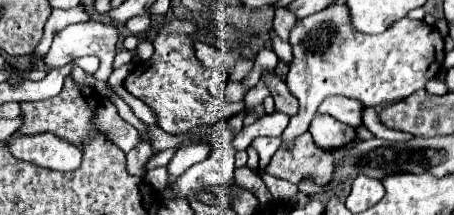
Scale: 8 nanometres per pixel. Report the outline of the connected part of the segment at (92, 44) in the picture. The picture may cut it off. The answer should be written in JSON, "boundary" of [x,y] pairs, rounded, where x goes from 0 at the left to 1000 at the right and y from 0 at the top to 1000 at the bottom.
{"boundary":[[[198,93],[198,102],[185,102],[185,112],[154,112],[141,140],[119,158],[119,195],[110,214],[110,242],[97,260],[97,298],[106,316],[123,326],[123,316],[137,316],[137,307],[145,307],[150,288],[159,288],[167,270],[207,251],[207,260],[220,270],[220,316],[216,316],[216,335],[207,353],[211,353],[211,372],[233,381],[242,363],[247,326],[251,326],[256,205],[264,195],[264,177],[269,177],[269,140],[260,121],[251,121],[251,112],[225,112],[225,102],[211,102],[211,93]]]}

